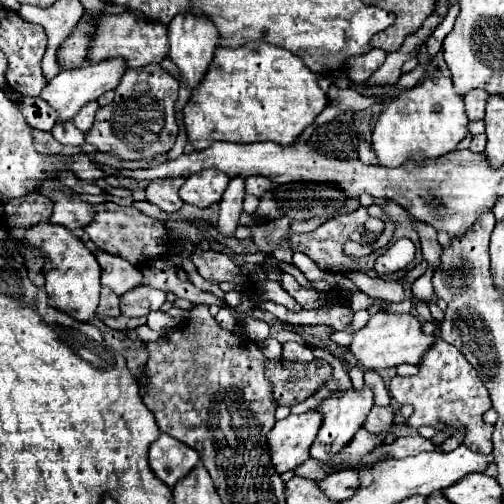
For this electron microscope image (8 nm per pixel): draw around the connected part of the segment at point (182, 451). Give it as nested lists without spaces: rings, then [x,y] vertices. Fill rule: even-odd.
[[[162,433],[150,445],[150,467],[156,477],[168,487],[174,487],[178,479],[186,477],[198,461],[200,455],[196,455],[196,451],[192,451],[178,439],[172,439],[170,435]]]

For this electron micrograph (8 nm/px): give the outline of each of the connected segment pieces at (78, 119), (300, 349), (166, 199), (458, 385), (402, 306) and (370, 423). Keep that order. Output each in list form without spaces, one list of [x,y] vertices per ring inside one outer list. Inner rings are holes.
[[[92,101],[92,103],[88,103],[84,109],[80,109],[80,111],[76,113],[76,117],[72,119],[74,125],[76,125],[82,133],[86,133],[86,131],[92,127],[92,121],[94,121],[94,113],[96,113],[96,109],[98,109],[98,103]]]
[[[284,343],[282,345],[282,359],[290,359],[290,361],[312,361],[314,353],[300,343]]]
[[[178,177],[178,179],[158,179],[158,181],[152,181],[146,189],[146,199],[154,205],[158,205],[162,211],[166,213],[172,213],[172,211],[178,211],[184,201],[178,197],[178,189],[184,185],[184,179]]]
[[[438,337],[430,351],[426,351],[418,367],[420,373],[416,377],[394,377],[390,381],[390,395],[396,399],[396,403],[414,405],[414,413],[408,419],[408,427],[418,429],[422,425],[430,425],[436,431],[450,427],[454,433],[462,427],[464,429],[462,445],[478,453],[492,453],[492,425],[484,423],[482,419],[482,415],[492,407],[492,401],[488,389],[478,377],[478,371],[466,361],[466,357],[456,347],[444,343]]]
[[[406,299],[402,303],[384,303],[384,301],[376,301],[380,305],[386,307],[386,311],[392,311],[392,313],[410,313],[412,311],[412,301]]]
[[[388,405],[388,407],[374,407],[370,411],[370,415],[366,417],[366,421],[364,421],[364,429],[368,433],[372,433],[372,435],[386,433],[386,431],[392,429],[394,417],[396,417],[396,413],[394,413],[392,405]]]

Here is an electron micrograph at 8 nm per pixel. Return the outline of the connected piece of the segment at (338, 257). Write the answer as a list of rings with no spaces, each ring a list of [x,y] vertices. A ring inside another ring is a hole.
[[[360,207],[358,211],[354,211],[354,213],[350,213],[350,215],[330,219],[328,223],[320,225],[320,227],[318,227],[316,231],[312,231],[312,233],[292,233],[290,245],[292,245],[294,251],[302,251],[302,253],[306,253],[310,259],[314,259],[314,263],[318,263],[320,269],[332,269],[334,273],[340,273],[340,271],[342,271],[342,273],[362,271],[362,273],[366,273],[366,275],[370,275],[370,277],[376,277],[374,261],[376,261],[388,247],[384,247],[384,249],[380,249],[380,251],[376,251],[376,253],[370,253],[370,255],[366,255],[366,257],[362,257],[362,259],[350,259],[350,257],[344,255],[344,249],[342,249],[344,243],[352,237],[352,233],[356,233],[356,227],[362,227],[362,225],[364,225],[366,217],[368,217],[366,209]]]

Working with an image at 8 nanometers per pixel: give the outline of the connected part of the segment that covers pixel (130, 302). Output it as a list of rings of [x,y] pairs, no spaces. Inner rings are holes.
[[[136,287],[120,297],[120,311],[126,317],[148,315],[150,311],[158,311],[166,301],[166,293],[150,287]]]

